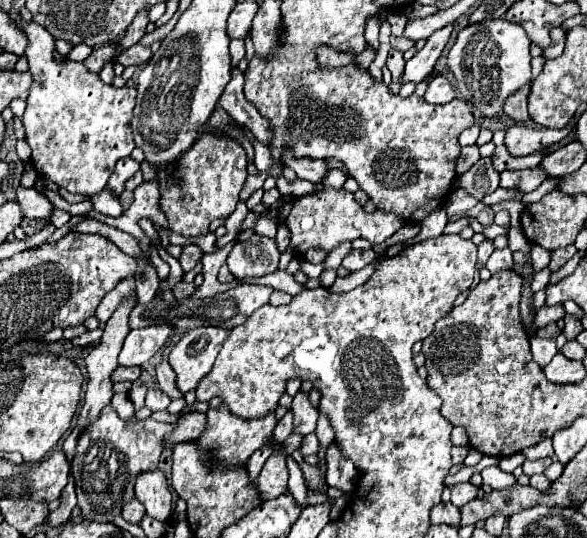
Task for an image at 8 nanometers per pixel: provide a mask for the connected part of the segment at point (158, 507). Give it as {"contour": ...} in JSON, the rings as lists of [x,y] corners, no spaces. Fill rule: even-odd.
{"contour":[[[147,471],[137,477],[135,497],[145,505],[147,515],[157,521],[167,521],[171,515],[171,491],[163,471]]]}

